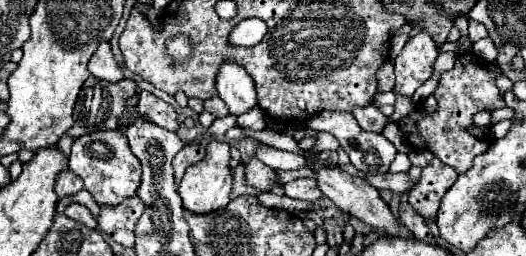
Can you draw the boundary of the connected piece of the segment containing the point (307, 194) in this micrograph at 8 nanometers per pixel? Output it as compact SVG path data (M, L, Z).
M296 179L284 185L284 191L292 199L302 199L302 201L316 201L322 197L322 191L318 191L314 179Z

